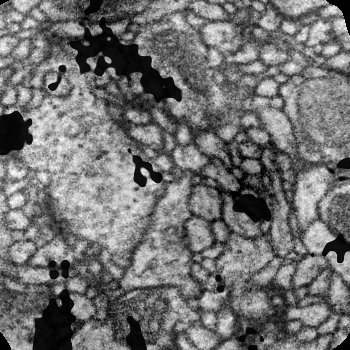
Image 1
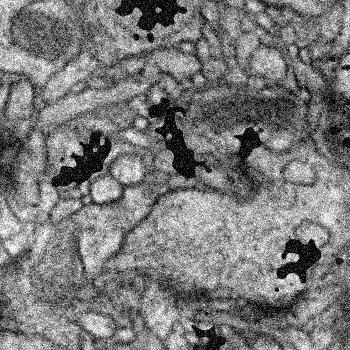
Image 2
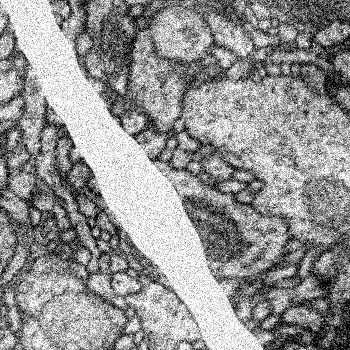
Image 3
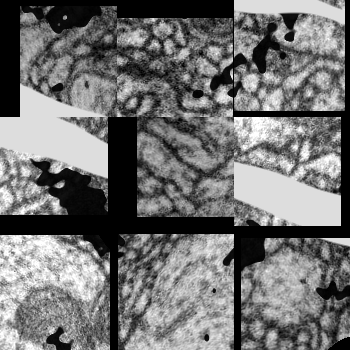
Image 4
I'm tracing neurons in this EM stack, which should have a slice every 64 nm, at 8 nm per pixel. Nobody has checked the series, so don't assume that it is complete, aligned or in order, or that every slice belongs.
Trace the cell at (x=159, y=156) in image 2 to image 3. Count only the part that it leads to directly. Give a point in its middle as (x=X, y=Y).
(x=179, y=159)

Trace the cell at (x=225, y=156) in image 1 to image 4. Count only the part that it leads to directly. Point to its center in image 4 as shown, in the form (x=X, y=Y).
(x=162, y=30)

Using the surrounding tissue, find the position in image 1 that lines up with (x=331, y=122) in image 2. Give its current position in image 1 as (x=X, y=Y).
(x=137, y=6)

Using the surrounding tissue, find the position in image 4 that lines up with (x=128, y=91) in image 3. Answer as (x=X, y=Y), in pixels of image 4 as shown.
(x=301, y=64)

